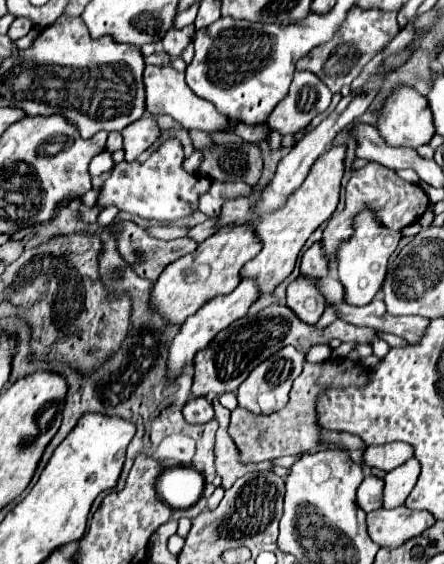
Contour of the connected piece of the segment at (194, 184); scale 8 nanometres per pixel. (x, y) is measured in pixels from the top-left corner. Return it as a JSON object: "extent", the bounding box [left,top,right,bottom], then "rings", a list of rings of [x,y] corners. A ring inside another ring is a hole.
{"extent":[99,139,211,221],"rings":[[[177,139],[165,141],[145,163],[119,163],[113,167],[111,177],[105,181],[99,205],[115,205],[121,211],[135,213],[145,219],[173,221],[191,215],[197,209],[199,195],[209,189],[211,181],[203,175],[189,175],[183,169],[183,149]]]}

